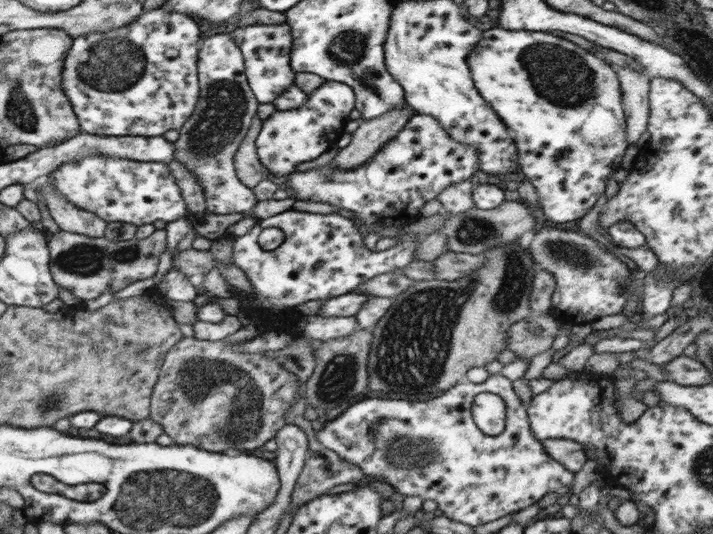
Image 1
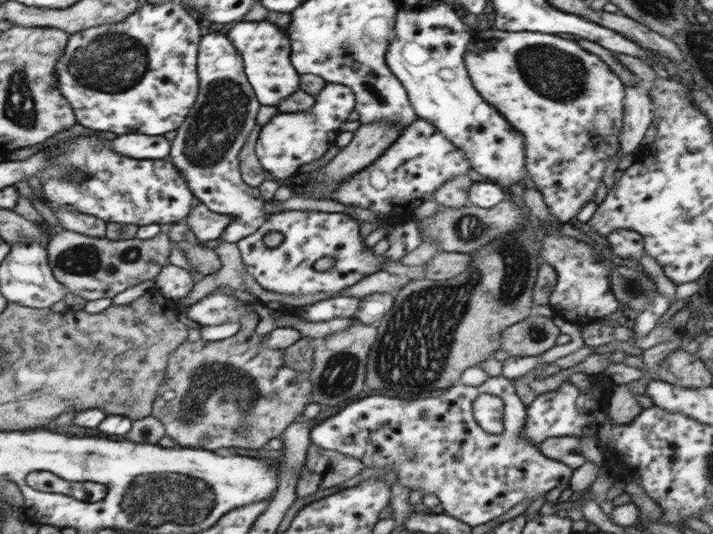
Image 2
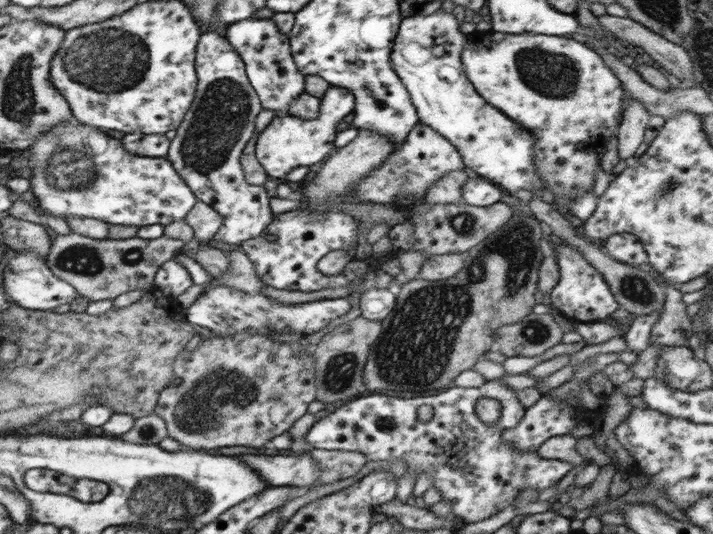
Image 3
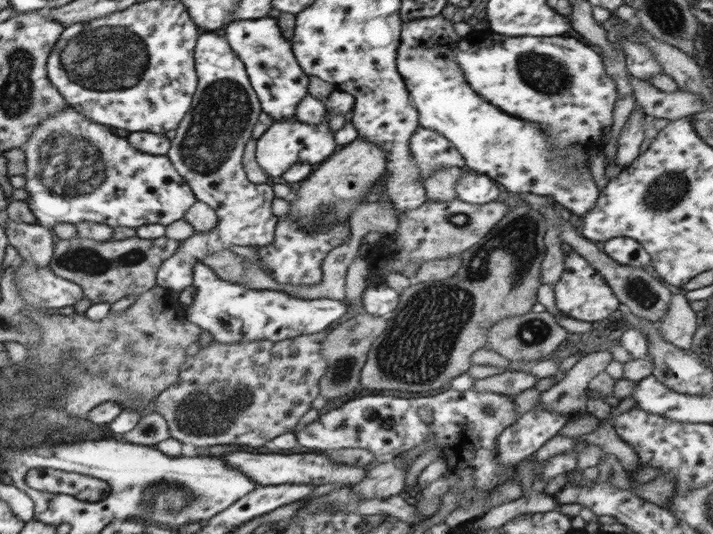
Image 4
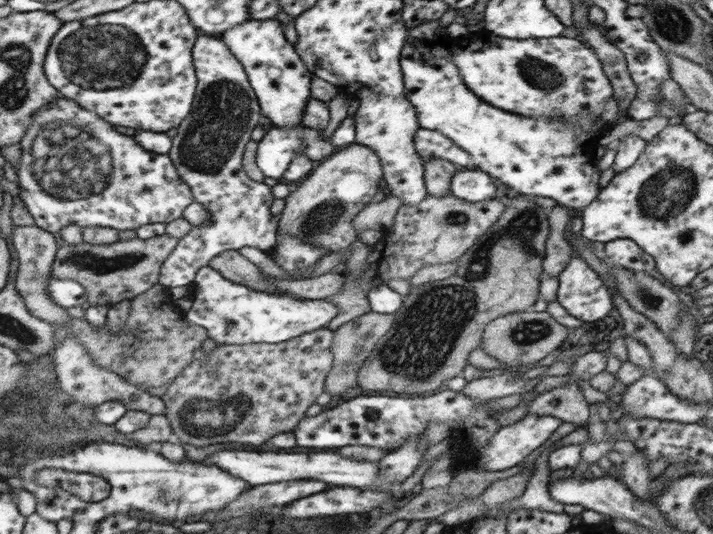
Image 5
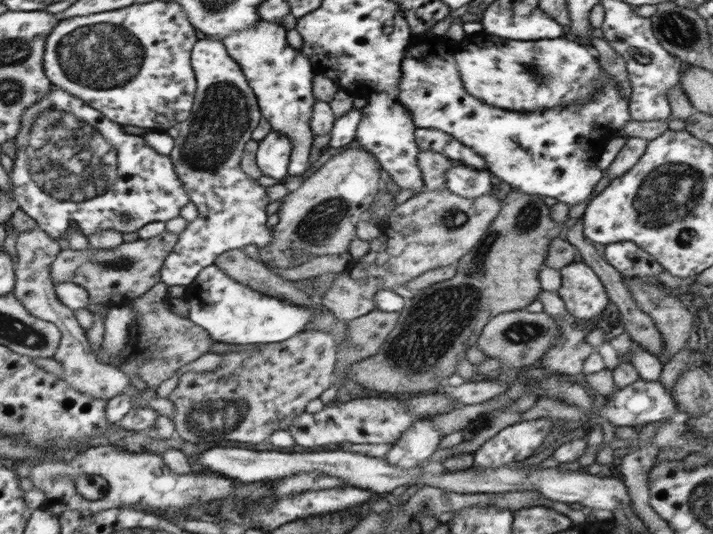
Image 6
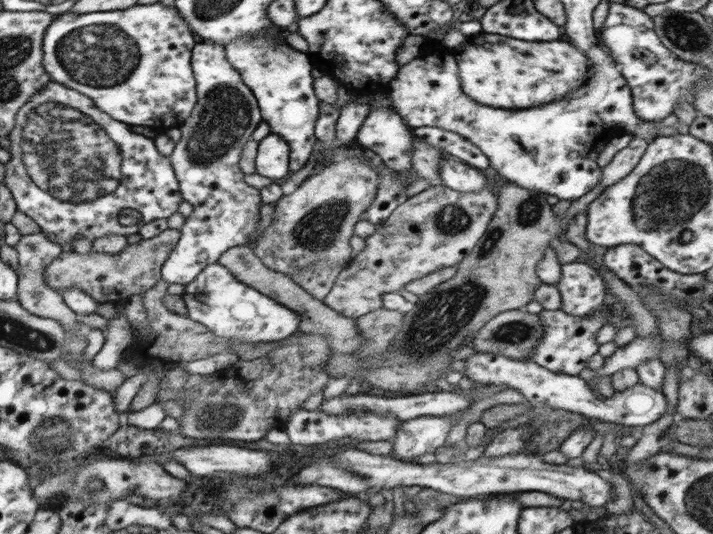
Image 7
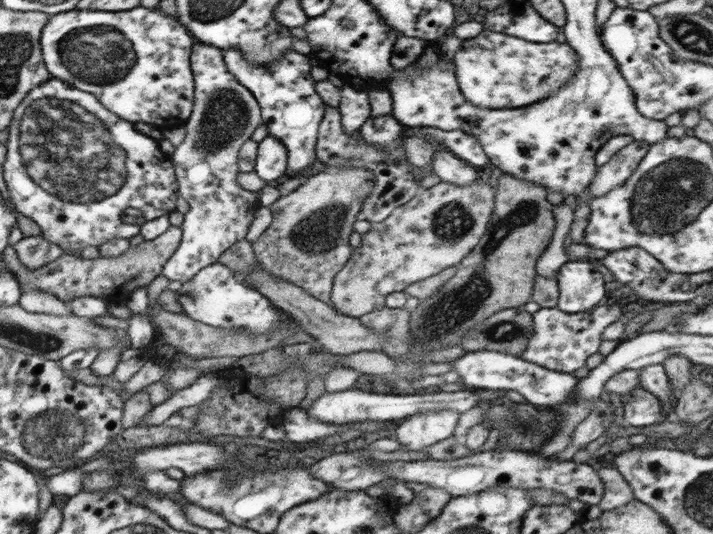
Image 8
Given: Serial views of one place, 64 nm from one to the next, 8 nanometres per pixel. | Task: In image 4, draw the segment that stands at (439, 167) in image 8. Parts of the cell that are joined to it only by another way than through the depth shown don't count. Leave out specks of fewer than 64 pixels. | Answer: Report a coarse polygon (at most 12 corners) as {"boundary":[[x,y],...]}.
{"boundary":[[474,171],[456,181],[457,198],[470,204],[496,201],[500,192]]}

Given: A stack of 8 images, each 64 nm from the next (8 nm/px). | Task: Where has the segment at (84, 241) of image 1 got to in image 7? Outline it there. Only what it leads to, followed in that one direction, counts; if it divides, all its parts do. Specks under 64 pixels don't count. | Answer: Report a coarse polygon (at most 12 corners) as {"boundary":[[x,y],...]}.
{"boundary":[[181,232],[118,254],[62,251],[44,269],[59,293],[99,304],[144,294],[162,278]]}

